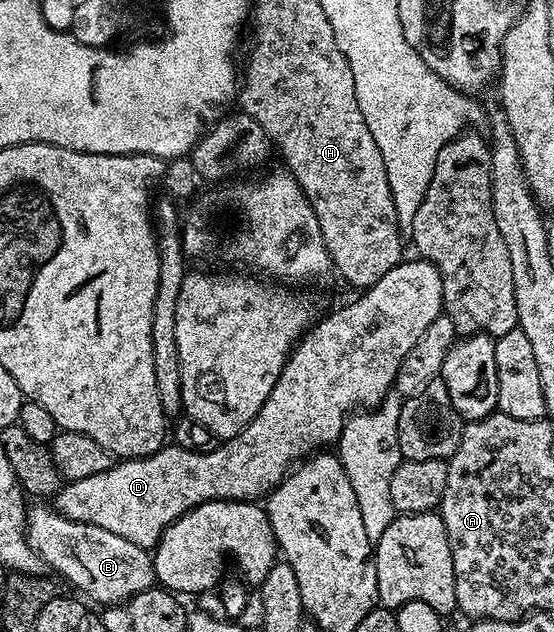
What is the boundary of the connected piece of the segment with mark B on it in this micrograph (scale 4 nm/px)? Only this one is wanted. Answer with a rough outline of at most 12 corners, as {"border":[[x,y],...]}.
{"border":[[29,509],[26,540],[95,605],[155,587],[147,549]]}

